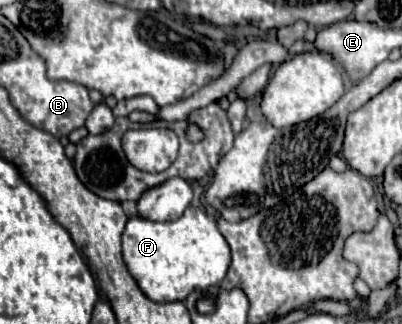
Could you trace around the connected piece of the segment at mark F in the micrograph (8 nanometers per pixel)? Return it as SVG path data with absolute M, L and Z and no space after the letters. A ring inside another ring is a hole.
M186 208L186 212L172 222L150 222L138 216L132 216L122 234L122 258L128 266L128 272L138 282L140 290L154 302L176 302L186 300L194 290L206 290L214 284L220 284L230 266L230 246L220 234L216 220L210 218L202 208Z

